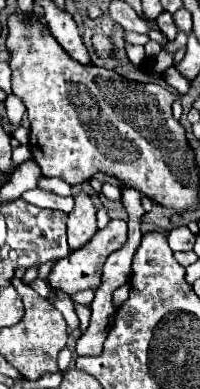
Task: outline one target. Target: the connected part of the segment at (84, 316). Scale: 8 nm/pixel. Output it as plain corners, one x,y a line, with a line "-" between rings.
77,302
73,303
75,310
77,312
78,318
80,320
80,333
81,335
85,333
87,327
89,326
91,310
88,309
86,305
79,304

